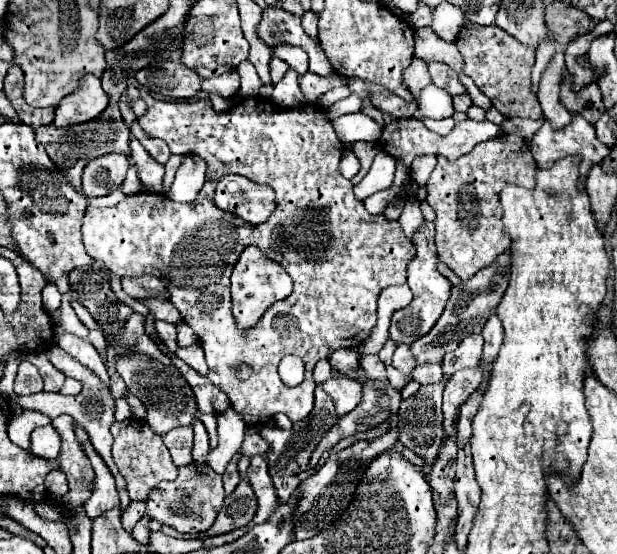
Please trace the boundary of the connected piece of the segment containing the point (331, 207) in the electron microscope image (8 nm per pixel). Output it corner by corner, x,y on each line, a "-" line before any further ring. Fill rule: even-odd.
149,94
143,98
147,102
147,114
137,118
139,126
149,136
165,140
173,154
199,154
207,162
207,182
197,200
189,204
173,202
153,192
139,192
135,196
125,196
125,200
117,206
87,206
83,218
85,250
121,278
137,278
145,274
161,276
171,304
181,312
183,320
201,340
209,366
209,380
229,396
231,406
243,416
245,424
267,424
279,412
287,414
291,422
299,422
313,408
313,366
337,348
357,348
369,336
377,322
377,298
381,290
407,282
407,264
415,256
415,246
403,234
397,220
387,220
383,214
369,214
363,202
353,196
351,180
339,172
344,145
337,138
327,114
317,106
305,104
299,108
277,108
269,98
259,96
259,100
243,100
243,104
233,110
215,112
211,110
209,100
165,102
155,100
-
230,173
269,184
275,190
277,208
273,212
273,220
251,226
213,206
217,180
-
249,244
257,244
267,256
285,264
285,270
293,278
293,294
272,305
256,326
247,331
237,328
231,312
229,276
241,250
-
287,354
297,354
305,362
307,372
301,386
287,388
277,374
277,364
-
239,362
251,368
247,380
239,378

